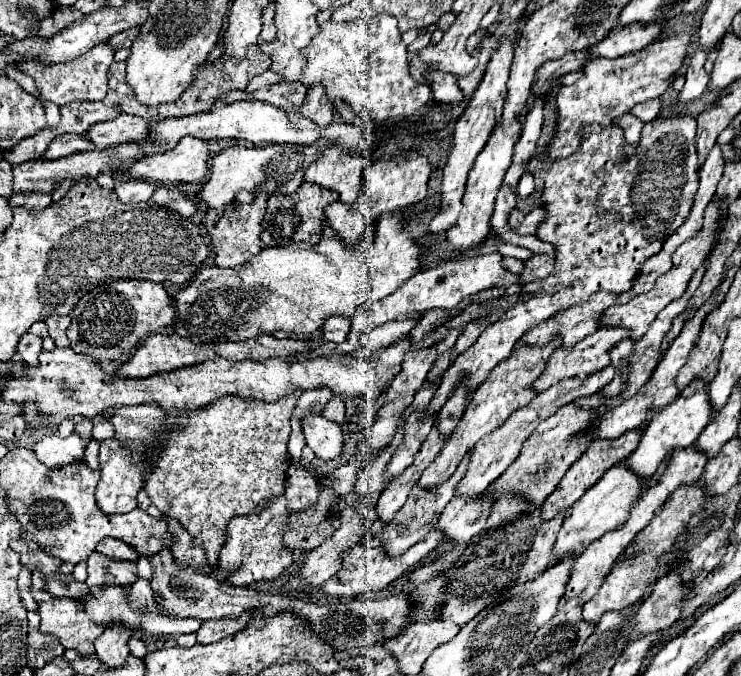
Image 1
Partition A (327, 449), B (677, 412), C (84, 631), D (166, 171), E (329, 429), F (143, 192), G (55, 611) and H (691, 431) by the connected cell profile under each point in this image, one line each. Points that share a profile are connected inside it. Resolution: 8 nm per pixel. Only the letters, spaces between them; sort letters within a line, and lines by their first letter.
A E
B H
C G
D
F

